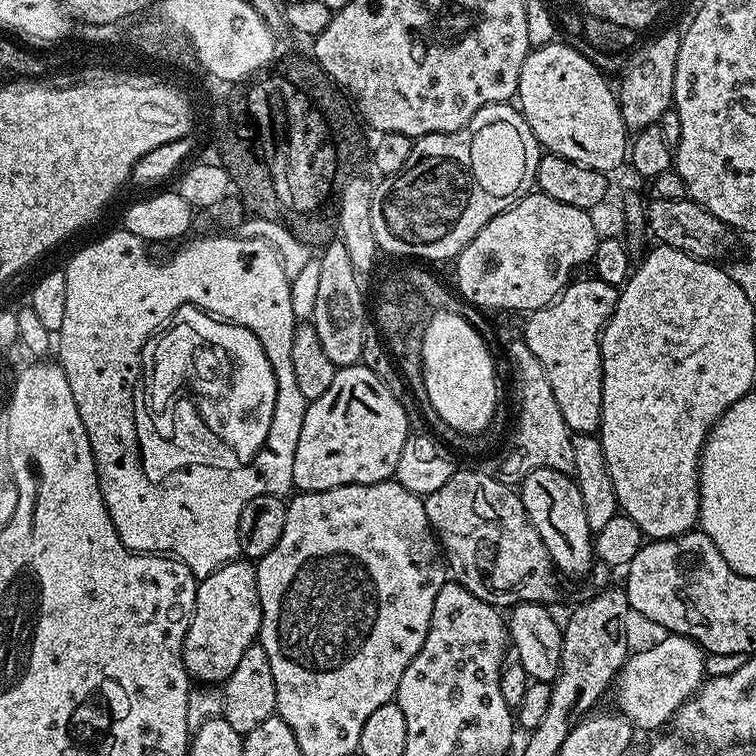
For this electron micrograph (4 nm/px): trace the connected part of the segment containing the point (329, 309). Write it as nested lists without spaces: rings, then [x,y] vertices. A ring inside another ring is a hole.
[[[337,239],[323,245],[319,253],[321,265],[319,267],[318,294],[315,295],[314,312],[310,323],[314,330],[318,330],[318,338],[322,342],[322,347],[326,349],[326,354],[330,357],[330,362],[334,362],[337,368],[345,368],[351,364],[361,363],[363,334],[370,324],[370,312],[364,309],[364,292],[360,289],[361,277],[350,266],[350,254],[346,254],[346,246]]]

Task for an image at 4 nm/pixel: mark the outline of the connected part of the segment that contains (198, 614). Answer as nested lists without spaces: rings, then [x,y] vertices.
[[[250,563],[223,564],[214,574],[203,577],[196,586],[196,609],[184,639],[184,669],[193,681],[219,685],[234,674],[234,666],[260,635],[260,599],[256,589],[256,570]]]

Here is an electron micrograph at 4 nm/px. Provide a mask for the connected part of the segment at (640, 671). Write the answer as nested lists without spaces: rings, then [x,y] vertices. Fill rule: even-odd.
[[[671,634],[665,635],[663,637],[665,640],[660,640],[657,644],[652,644],[649,648],[644,648],[641,652],[633,651],[631,655],[628,656],[624,665],[621,666],[619,675],[616,676],[614,680],[614,690],[616,688],[616,704],[615,707],[618,709],[620,715],[627,718],[629,722],[631,722],[633,729],[639,730],[640,728],[644,732],[652,732],[655,733],[657,730],[655,728],[660,728],[664,723],[671,721],[673,717],[675,717],[676,712],[685,702],[693,696],[694,693],[699,690],[701,684],[704,683],[706,679],[706,673],[704,673],[704,659],[706,659],[706,653],[703,648],[700,647],[699,644],[694,643],[690,638],[686,638],[685,636],[673,636]]]

